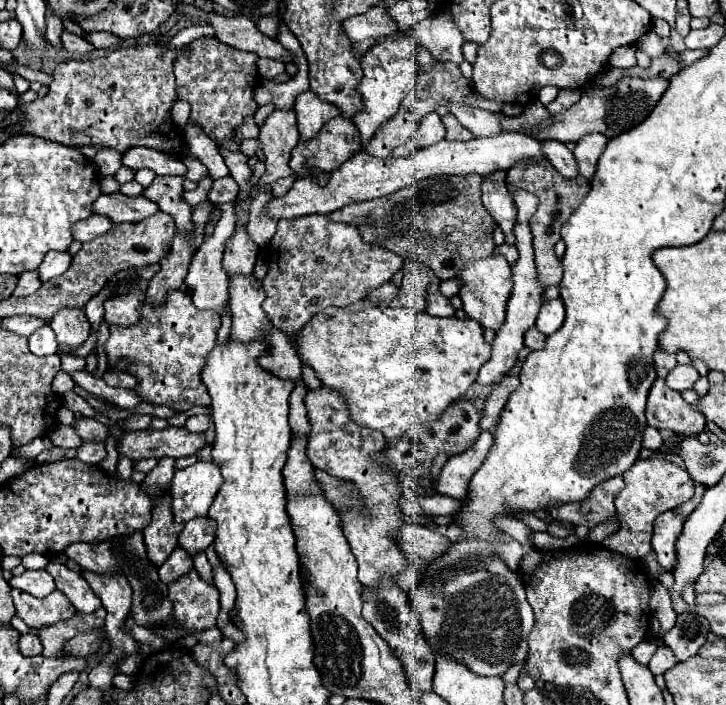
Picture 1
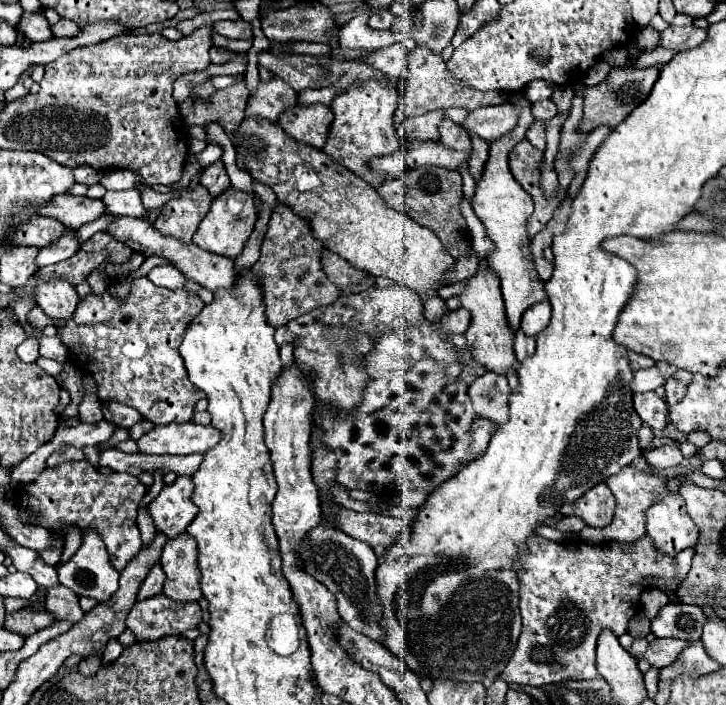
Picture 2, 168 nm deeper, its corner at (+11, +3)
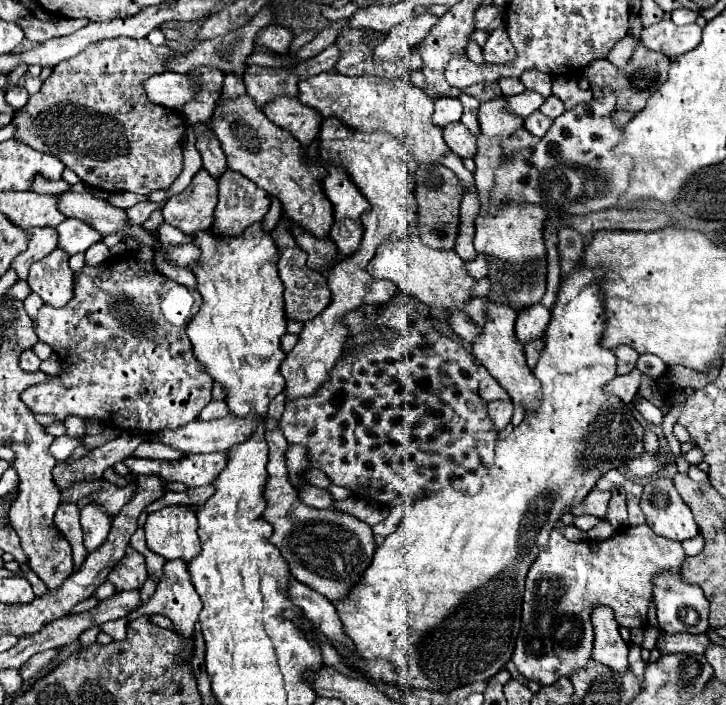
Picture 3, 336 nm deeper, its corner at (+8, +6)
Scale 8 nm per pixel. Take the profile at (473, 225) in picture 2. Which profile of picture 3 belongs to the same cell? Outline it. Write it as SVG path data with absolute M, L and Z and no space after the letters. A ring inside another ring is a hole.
M320 72L306 80L298 82L300 96L298 100L306 106L316 108L324 118L334 114L344 124L360 128L362 132L386 130L402 140L402 144L416 156L418 162L440 162L450 168L464 192L474 186L474 176L462 164L462 158L456 156L442 138L442 130L432 124L430 116L434 112L434 102L422 92L422 88L412 82L382 78L382 76L342 76L338 72Z

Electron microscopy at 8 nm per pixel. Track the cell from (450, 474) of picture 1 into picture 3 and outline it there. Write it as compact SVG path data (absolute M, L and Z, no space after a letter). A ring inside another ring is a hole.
M490 402L488 404L488 416L494 424L494 428L500 432L508 426L508 422L512 420L512 402Z

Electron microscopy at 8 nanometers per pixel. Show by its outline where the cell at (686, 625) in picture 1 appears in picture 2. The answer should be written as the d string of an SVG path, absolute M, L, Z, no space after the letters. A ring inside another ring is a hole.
M667 603L661 607L659 615L651 621L651 631L655 637L675 637L697 641L701 637L707 617L701 607L685 603Z

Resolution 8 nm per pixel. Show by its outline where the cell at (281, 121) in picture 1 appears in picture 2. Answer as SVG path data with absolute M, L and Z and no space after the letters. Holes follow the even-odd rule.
M271 79L267 83L261 81L249 97L245 115L259 115L275 123L277 115L281 115L281 111L287 111L293 105L297 105L297 93L289 83L281 79Z

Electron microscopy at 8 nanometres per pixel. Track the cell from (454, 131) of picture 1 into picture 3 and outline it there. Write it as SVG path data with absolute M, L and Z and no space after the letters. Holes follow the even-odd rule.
M462 122L444 126L444 140L450 146L452 152L456 152L460 158L472 158L476 154L476 138L464 128Z

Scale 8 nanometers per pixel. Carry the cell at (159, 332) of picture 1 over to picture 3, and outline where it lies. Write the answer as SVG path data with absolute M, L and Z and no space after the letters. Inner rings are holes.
M116 256L106 260L100 266L84 266L84 270L80 274L74 276L74 298L64 306L64 308L52 308L52 306L42 306L38 310L38 318L34 322L36 334L42 342L60 348L62 346L62 372L56 374L52 380L32 386L26 392L22 392L22 400L24 404L34 412L34 414L54 414L58 416L58 420L62 422L68 414L76 414L80 418L98 418L104 426L112 426L112 428L120 428L120 430L142 430L146 434L156 434L162 428L180 428L192 420L198 418L200 410L210 402L210 394L212 394L212 378L202 372L200 364L196 362L194 354L192 354L192 346L190 340L186 336L186 326L192 320L192 316L196 314L196 308L202 304L202 296L198 290L190 290L178 282L172 282L170 278L166 278L164 274L152 274L146 272L138 266L134 256Z

